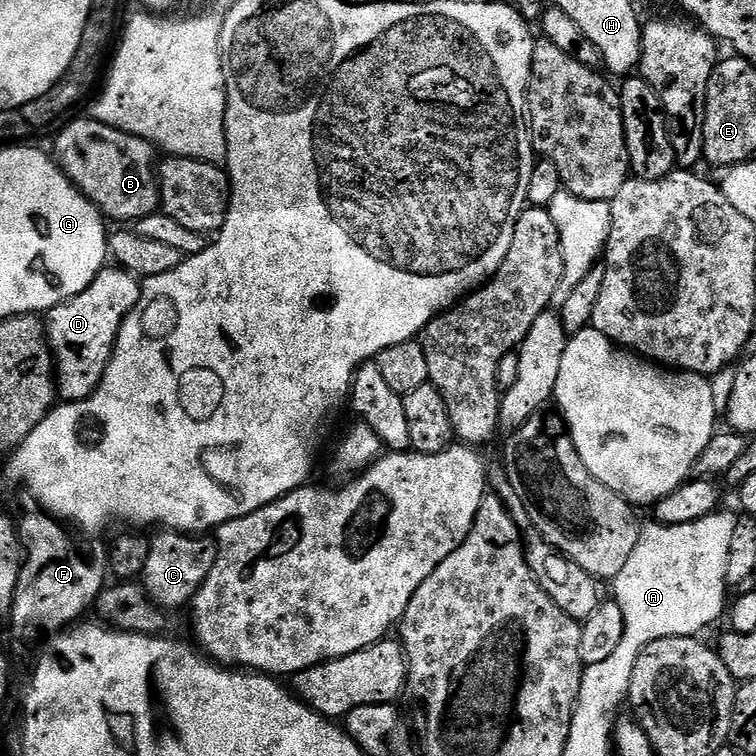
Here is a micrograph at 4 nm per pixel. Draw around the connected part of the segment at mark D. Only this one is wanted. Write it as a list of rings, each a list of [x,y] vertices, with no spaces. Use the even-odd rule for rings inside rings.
[[[106,266],[86,290],[46,313],[48,344],[56,366],[56,390],[64,402],[88,400],[100,385],[124,319],[138,302],[141,281],[119,266]]]

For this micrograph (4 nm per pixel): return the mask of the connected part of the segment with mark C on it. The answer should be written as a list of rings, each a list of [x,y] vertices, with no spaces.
[[[160,530],[157,533],[156,537],[151,537],[142,577],[148,597],[168,610],[178,608],[182,604],[191,605],[202,582],[206,582],[206,574],[210,574],[216,561],[216,541],[204,534],[171,530]]]

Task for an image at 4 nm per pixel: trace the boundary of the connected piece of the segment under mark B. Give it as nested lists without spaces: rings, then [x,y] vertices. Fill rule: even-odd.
[[[91,118],[72,120],[57,134],[54,156],[76,189],[109,221],[135,222],[160,208],[158,149],[149,140]]]

